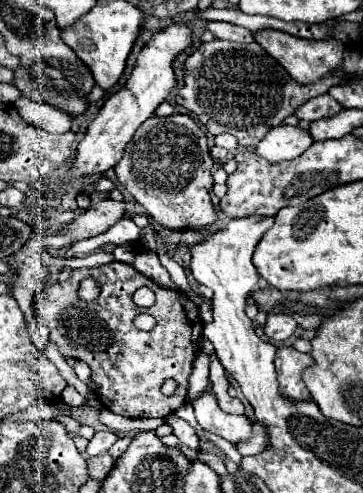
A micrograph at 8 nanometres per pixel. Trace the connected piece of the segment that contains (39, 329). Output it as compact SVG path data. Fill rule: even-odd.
M36 318L36 330L32 332L32 340L34 340L34 344L44 352L44 348L46 348L46 342L48 342L48 330L44 328L44 324Z

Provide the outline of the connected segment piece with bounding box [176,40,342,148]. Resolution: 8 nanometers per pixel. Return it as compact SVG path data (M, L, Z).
M214 40L188 56L184 86L178 90L176 102L194 112L210 134L226 132L238 140L240 148L254 148L270 128L284 124L284 118L292 116L310 98L326 94L340 80L342 74L336 72L316 84L300 86L258 44Z

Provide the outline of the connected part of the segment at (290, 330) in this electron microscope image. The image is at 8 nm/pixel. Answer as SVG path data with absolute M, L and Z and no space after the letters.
M270 314L266 320L266 336L270 336L274 344L292 338L296 328L298 328L296 320L288 314Z

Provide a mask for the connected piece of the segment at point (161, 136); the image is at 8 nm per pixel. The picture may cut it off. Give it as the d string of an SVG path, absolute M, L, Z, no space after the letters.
M188 114L152 116L128 142L122 160L114 166L118 182L136 202L160 224L168 228L208 226L216 220L210 200L214 160L208 150L208 136Z

